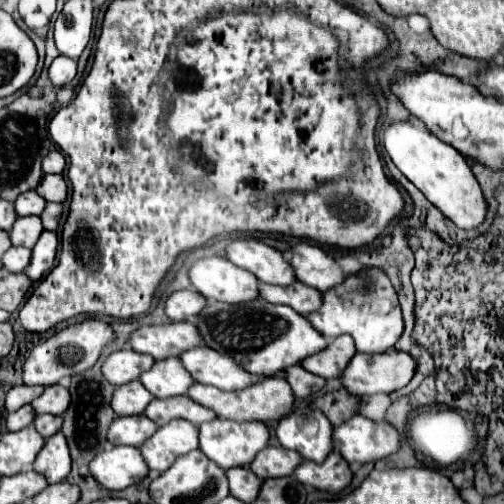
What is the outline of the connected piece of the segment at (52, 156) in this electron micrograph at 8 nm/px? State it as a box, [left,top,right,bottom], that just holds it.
[43,150,65,174]

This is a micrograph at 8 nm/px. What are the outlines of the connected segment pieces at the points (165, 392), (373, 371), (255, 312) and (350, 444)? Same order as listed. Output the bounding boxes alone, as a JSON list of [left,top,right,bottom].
[[139,358,193,398],[341,350,415,396],[195,298,327,376],[333,414,399,464]]

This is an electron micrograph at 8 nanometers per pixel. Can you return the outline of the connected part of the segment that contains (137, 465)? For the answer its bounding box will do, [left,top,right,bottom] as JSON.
[89,446,149,490]

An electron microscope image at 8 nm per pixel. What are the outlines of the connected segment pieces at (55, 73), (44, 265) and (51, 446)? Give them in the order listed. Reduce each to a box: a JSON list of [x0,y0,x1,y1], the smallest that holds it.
[[49,56,77,86],[25,230,57,282],[33,432,71,484]]

